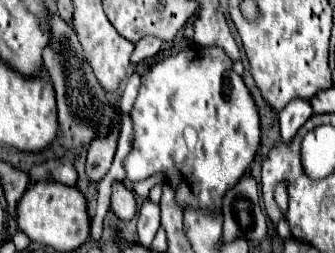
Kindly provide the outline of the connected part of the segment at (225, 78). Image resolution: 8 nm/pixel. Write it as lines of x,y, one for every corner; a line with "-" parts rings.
196,46
190,52
180,52
156,62
142,78
130,116
134,120
136,138
134,150
126,158
128,180
140,182
162,172
168,176
170,186
176,190
176,200
184,204
184,208
194,206
220,210
224,192
248,172
260,146
260,120
256,104
244,80
232,70
232,60
222,52
222,48

